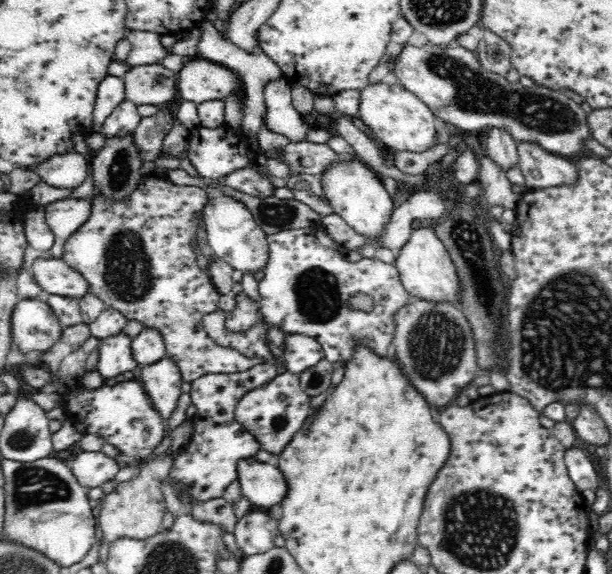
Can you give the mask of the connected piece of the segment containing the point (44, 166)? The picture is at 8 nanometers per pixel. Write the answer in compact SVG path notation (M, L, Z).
M73 152L52 156L41 163L36 172L49 186L71 191L85 182L91 168L83 155Z

